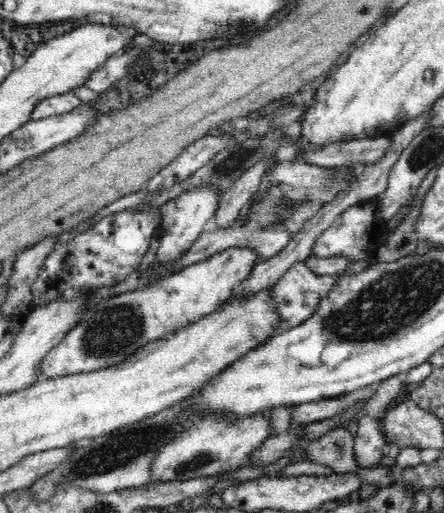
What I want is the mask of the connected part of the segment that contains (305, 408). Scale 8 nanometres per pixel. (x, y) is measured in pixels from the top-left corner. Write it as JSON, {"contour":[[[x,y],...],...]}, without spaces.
{"contour":[[[376,383],[360,390],[330,397],[329,399],[320,399],[314,402],[300,403],[289,407],[291,422],[308,424],[330,417],[339,415],[346,407],[353,405],[357,400],[362,399],[365,402],[373,395]]]}

